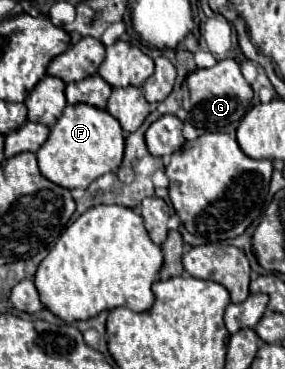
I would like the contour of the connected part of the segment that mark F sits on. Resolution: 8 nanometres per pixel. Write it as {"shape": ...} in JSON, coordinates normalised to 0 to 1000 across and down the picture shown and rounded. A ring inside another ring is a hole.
{"shape":[[[298,279],[232,285],[218,317],[175,350],[175,371],[126,420],[133,453],[161,485],[232,512],[302,512],[351,474],[421,453],[435,420],[435,360],[421,333],[365,295]]]}

